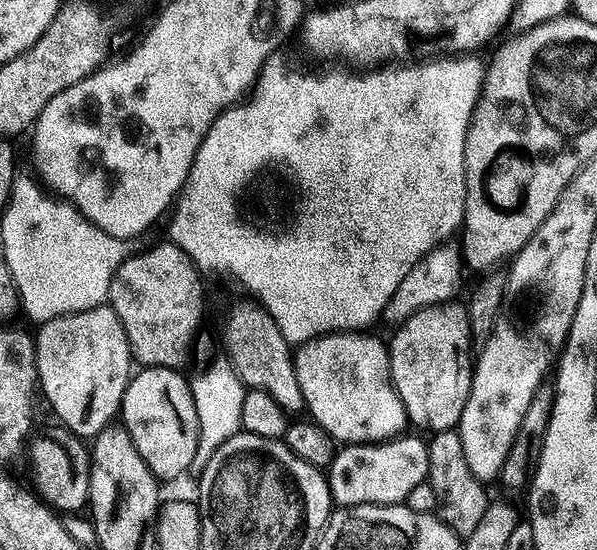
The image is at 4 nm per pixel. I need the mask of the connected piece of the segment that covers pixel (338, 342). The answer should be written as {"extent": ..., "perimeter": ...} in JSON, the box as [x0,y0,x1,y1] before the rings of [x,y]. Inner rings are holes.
{"extent":[293,331,407,445],"perimeter":[[[342,331],[339,333],[327,333],[323,337],[313,337],[309,341],[300,342],[296,346],[293,353],[293,366],[295,367],[295,375],[299,379],[299,391],[303,391],[303,399],[305,400],[305,409],[308,416],[323,431],[327,431],[334,442],[348,443],[351,445],[363,444],[365,442],[383,442],[390,438],[396,438],[402,432],[401,429],[407,425],[405,408],[399,399],[397,390],[393,388],[393,376],[389,370],[389,350],[386,342],[380,341],[377,337],[368,337],[365,331]]]}

